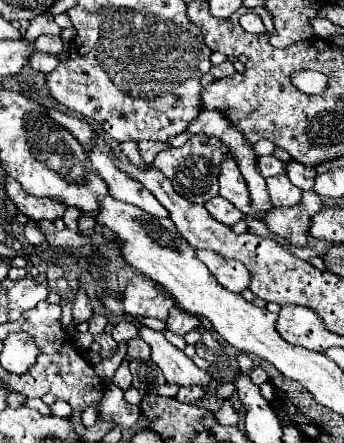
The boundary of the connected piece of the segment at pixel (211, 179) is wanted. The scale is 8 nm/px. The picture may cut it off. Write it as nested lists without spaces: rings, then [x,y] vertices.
[[[193,134],[183,146],[167,148],[167,150],[159,152],[157,158],[153,160],[153,166],[171,180],[177,194],[187,198],[189,202],[205,204],[209,198],[219,194],[217,176],[221,170],[221,162],[225,162],[229,158],[233,158],[233,154],[227,150],[227,146],[223,142],[219,142],[219,138],[209,136],[209,134]]]

